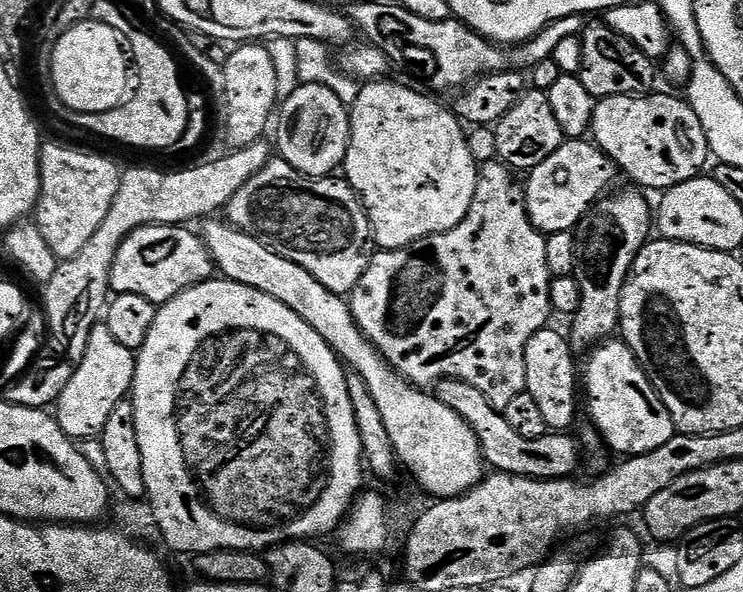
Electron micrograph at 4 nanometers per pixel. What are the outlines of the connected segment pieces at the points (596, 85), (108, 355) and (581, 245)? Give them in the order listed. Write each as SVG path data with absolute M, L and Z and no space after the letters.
M603 22L589 23L580 36L582 42L582 68L578 75L582 86L597 98L606 96L643 96L653 91L652 83L658 80L658 68L652 59L630 38L622 38Z
M97 322L90 330L90 338L86 342L86 354L82 354L82 362L78 366L78 370L74 370L74 378L70 378L70 382L66 382L66 390L62 390L62 394L54 405L54 415L63 430L73 442L82 440L91 440L99 437L102 426L106 426L110 414L114 411L114 406L118 406L118 402L122 402L131 393L132 380L136 376L136 356L126 346L122 346L122 342L114 339L114 334L110 334L110 330L102 322Z
M628 186L625 192L615 192L597 200L574 229L577 254L574 275L578 282L578 290L582 290L582 302L578 306L575 316L570 320L570 324L572 324L570 343L577 353L584 351L587 353L597 344L609 339L619 329L620 299L624 284L628 280L628 272L632 269L634 258L642 251L645 244L649 243L650 237L653 235L651 232L654 232L654 208L653 205L648 205L648 200L644 197L647 195L632 186Z

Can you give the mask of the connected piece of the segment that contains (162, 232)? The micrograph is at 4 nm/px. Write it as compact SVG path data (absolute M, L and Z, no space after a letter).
M151 224L131 232L122 242L122 246L118 246L118 254L114 258L114 266L110 274L111 291L122 294L142 294L142 298L150 298L150 302L159 306L170 302L178 294L213 279L212 256L203 239L197 233L195 236L192 230L191 227L179 224Z

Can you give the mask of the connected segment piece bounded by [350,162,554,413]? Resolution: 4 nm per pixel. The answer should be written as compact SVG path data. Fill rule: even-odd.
M493 162L479 169L476 178L476 189L474 190L474 202L470 202L470 210L458 226L454 226L448 232L439 232L436 236L428 236L425 240L414 242L408 248L390 248L380 250L372 257L368 264L366 274L358 278L358 286L350 294L352 313L362 330L366 339L380 351L384 361L403 376L410 384L425 390L431 389L439 380L461 380L470 382L482 394L486 394L486 402L494 406L494 410L503 412L506 405L518 394L526 391L526 342L534 338L538 330L549 327L550 318L553 319L554 313L550 302L550 286L553 282L553 274L546 258L546 246L548 236L536 229L528 217L526 198L524 197L525 185L518 181L517 173L508 165Z

